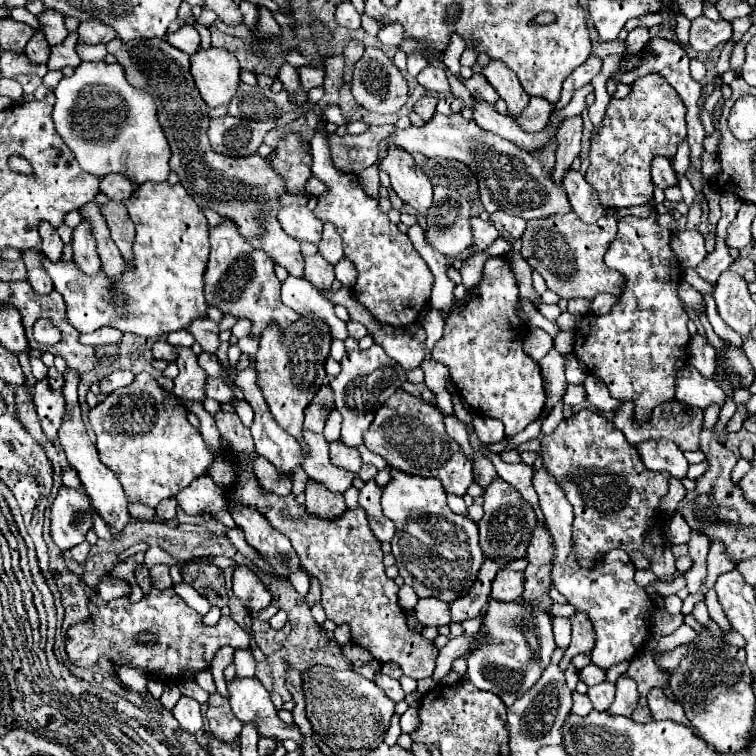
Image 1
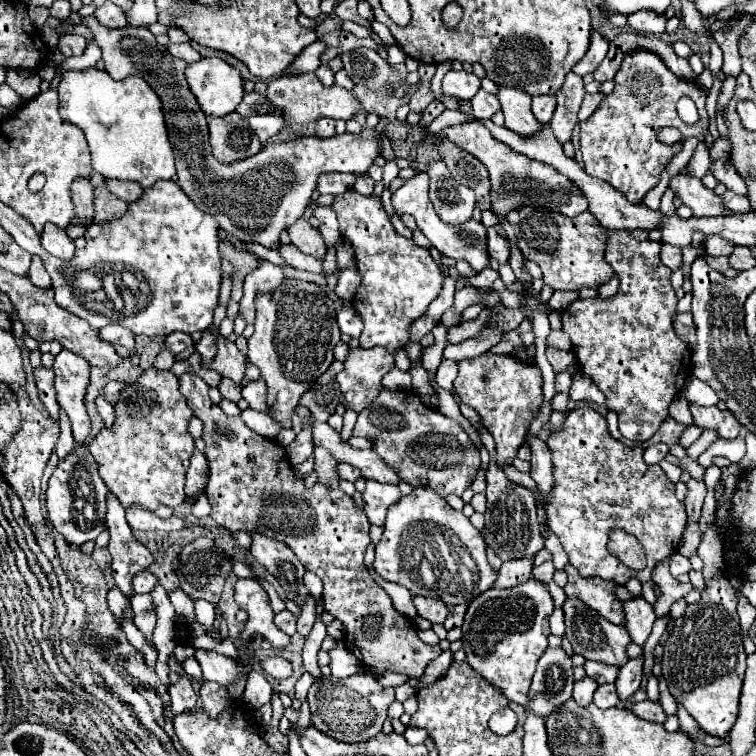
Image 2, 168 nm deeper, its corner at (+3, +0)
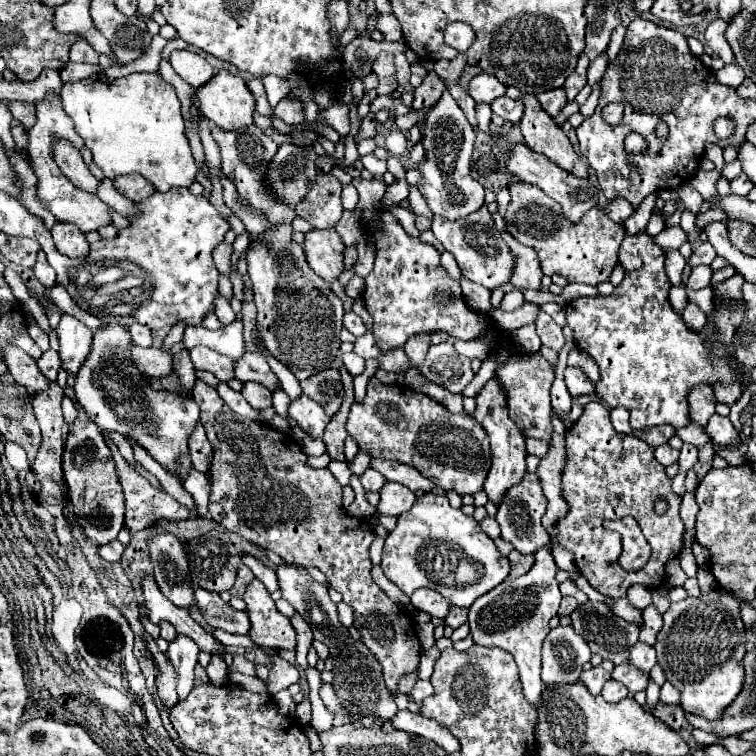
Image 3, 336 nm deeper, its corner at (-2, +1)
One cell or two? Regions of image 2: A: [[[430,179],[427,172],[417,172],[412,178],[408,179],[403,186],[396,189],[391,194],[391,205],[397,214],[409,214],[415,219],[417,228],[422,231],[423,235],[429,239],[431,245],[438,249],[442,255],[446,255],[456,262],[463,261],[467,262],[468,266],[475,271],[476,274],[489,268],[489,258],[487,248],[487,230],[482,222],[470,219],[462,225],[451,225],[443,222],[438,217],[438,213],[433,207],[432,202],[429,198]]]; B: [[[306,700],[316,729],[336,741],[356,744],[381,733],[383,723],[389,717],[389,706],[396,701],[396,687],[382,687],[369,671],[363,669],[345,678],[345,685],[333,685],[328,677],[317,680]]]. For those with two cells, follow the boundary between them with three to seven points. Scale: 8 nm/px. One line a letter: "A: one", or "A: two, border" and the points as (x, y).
A: one
B: one

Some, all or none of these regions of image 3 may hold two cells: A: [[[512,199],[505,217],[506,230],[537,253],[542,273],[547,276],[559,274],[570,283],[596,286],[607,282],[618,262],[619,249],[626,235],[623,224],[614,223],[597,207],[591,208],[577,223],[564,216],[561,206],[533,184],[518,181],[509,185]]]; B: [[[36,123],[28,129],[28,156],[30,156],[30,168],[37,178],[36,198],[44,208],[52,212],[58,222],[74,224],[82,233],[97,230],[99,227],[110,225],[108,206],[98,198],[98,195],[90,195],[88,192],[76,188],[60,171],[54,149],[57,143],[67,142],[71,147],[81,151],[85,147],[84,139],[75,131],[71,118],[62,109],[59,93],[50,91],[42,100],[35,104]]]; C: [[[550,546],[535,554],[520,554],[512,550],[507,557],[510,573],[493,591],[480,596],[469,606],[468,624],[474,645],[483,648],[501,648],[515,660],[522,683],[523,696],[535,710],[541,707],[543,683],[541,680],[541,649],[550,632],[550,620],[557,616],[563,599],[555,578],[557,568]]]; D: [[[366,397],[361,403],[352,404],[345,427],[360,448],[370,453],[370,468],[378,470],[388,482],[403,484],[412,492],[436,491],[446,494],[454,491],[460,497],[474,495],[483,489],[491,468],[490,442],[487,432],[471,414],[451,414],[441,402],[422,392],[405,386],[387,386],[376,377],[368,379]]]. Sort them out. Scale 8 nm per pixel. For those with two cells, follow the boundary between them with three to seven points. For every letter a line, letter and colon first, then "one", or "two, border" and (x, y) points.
A: one
B: one
C: two, border (533, 555), (532, 564), (528, 571), (518, 577), (507, 579)
D: two, border (371, 458), (385, 457), (411, 465), (426, 477), (436, 489)

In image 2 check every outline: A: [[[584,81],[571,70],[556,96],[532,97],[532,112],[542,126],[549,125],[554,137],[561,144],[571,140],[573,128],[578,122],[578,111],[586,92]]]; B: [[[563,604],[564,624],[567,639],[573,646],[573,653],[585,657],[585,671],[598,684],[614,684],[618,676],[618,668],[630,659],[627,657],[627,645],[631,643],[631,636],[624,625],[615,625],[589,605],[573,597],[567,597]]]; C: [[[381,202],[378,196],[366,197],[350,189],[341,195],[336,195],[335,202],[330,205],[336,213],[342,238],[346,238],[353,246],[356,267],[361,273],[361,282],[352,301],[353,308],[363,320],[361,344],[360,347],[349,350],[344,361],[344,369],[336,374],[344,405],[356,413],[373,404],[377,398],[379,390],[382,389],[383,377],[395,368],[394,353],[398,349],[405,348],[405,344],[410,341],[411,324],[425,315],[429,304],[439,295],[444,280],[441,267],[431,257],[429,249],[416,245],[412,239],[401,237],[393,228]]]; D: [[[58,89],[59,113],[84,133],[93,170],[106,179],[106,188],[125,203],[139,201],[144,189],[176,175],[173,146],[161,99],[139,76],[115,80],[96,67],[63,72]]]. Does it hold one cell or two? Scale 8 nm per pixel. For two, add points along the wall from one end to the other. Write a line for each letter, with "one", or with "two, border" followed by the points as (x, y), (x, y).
A: two, border (556, 96), (555, 107), (548, 124)
B: two, border (586, 660), (597, 660), (604, 664), (614, 665), (617, 668)
C: two, border (360, 347), (370, 348), (379, 345), (393, 354)
D: two, border (106, 180), (108, 178), (133, 180), (144, 188)

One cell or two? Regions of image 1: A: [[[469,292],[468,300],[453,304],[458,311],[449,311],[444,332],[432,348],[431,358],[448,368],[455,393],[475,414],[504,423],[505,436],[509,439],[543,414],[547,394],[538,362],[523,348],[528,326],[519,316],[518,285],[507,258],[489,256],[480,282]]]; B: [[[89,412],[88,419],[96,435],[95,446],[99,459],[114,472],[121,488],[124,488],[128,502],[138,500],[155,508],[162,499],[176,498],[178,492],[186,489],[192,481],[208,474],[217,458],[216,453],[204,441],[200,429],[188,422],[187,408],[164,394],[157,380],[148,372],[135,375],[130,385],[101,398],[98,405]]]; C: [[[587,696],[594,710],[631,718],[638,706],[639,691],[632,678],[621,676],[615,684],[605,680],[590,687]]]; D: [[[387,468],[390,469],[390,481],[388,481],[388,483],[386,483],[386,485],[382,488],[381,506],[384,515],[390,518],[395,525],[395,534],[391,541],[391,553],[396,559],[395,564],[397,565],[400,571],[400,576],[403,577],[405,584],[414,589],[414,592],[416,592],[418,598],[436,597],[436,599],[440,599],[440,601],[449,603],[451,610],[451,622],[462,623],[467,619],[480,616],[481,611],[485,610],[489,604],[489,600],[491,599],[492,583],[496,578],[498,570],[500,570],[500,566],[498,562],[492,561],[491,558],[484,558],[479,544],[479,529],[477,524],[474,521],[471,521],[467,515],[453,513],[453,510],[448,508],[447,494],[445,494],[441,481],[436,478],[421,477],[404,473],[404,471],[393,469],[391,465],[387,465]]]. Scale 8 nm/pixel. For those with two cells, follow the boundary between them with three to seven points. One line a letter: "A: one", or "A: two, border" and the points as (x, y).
A: one
B: one
C: two, border (615, 684), (614, 698), (607, 710)
D: two, border (485, 558), (479, 566), (475, 581), (463, 595), (458, 596), (449, 604)

